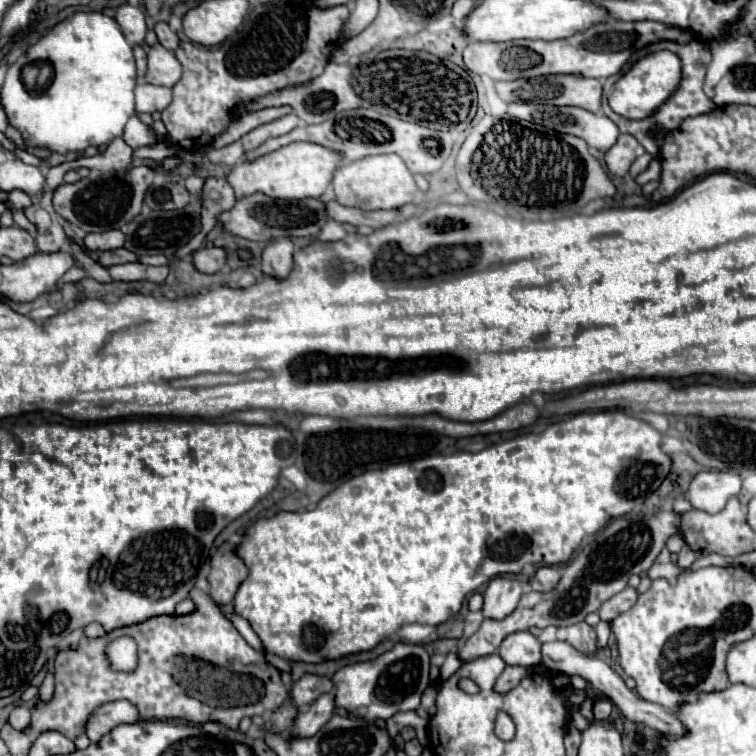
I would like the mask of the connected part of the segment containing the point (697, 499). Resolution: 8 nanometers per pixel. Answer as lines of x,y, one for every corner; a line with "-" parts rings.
699,472
693,482
689,484
689,490
685,492
685,498
691,502
693,508
717,514
725,502
731,496
737,496
741,490
741,476
733,472

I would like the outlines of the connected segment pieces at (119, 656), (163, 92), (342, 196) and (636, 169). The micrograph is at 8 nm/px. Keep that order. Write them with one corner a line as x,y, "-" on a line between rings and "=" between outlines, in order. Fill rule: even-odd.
121,636
109,642
105,654
115,672
133,672
137,668
137,642
131,636
=
139,84
135,88
135,98
137,98
137,106
135,106
137,112
153,114
153,112
165,110
171,104
173,94
171,94
171,88
165,88
165,86
=
381,154
343,164
335,172
333,192
337,196
337,202
343,206
353,206
363,210
393,210
415,200
417,184
413,180
413,174
397,154
=
645,152
645,154
641,154
633,164
631,164
631,176
635,178
637,174
641,174
643,170
647,170
647,166
649,166
649,162
653,160
653,156
649,154
649,152

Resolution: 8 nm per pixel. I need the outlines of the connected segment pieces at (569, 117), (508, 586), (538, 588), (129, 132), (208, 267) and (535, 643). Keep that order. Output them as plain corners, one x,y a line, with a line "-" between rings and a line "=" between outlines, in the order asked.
515,102
509,106
509,114
519,118
519,120
531,120
537,122
545,128
551,128
555,132
565,132
565,134
573,134
583,138
591,148
599,148
601,152
607,152
619,138
619,128
617,124
607,118
605,114
593,114
587,112
583,108
573,108
573,106
565,106
565,108
557,108
557,106
537,106
537,104
529,104
529,102
=
493,578
485,590
485,604
483,616
491,620
503,620
509,616
521,598
521,582
507,580
507,578
=
541,566
529,584
535,592
549,592
557,586
559,578
561,578
561,574
555,566
=
133,116
133,118
129,120
129,124
125,126
123,138
125,138
125,142
127,142
129,146
133,146
133,148
135,148
135,144
137,144
137,146
147,146
147,144
151,144
151,130
149,130
149,126
145,126
141,120
137,120
137,116
=
215,246
213,248
203,248
203,250
193,254
193,266
195,266
197,272
203,272
203,274
221,272
225,262
227,262
225,250
215,248
=
513,632
501,642
499,656
511,666
535,666
541,662
541,640
531,632

